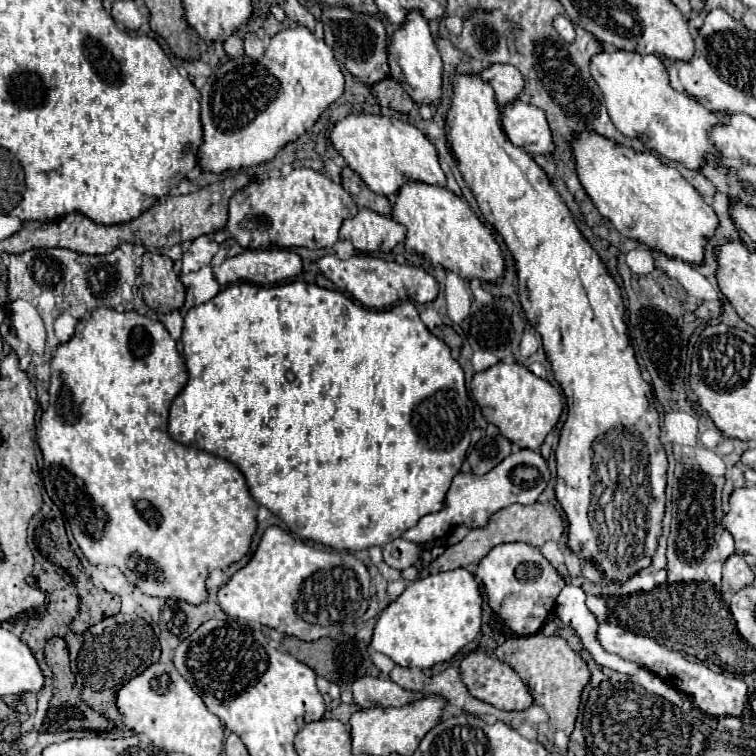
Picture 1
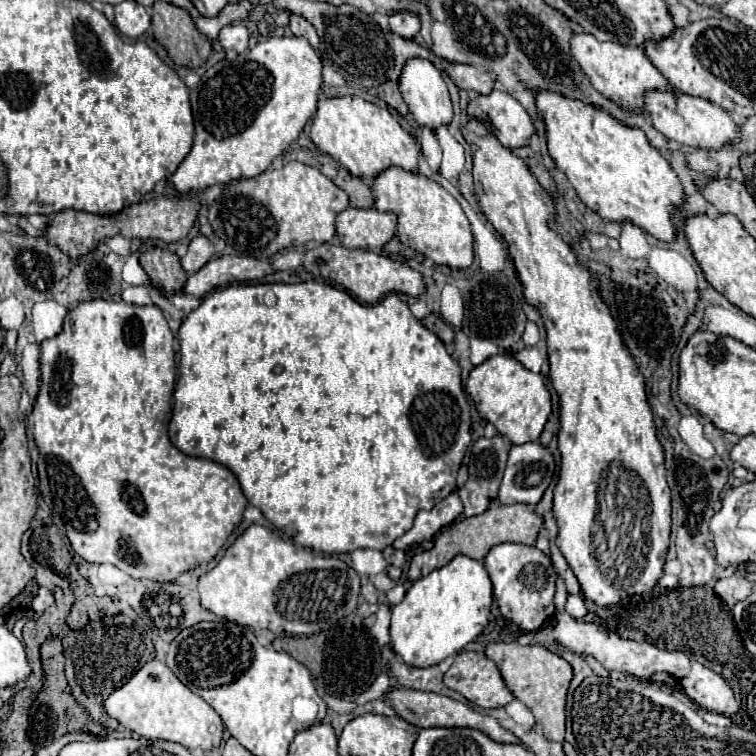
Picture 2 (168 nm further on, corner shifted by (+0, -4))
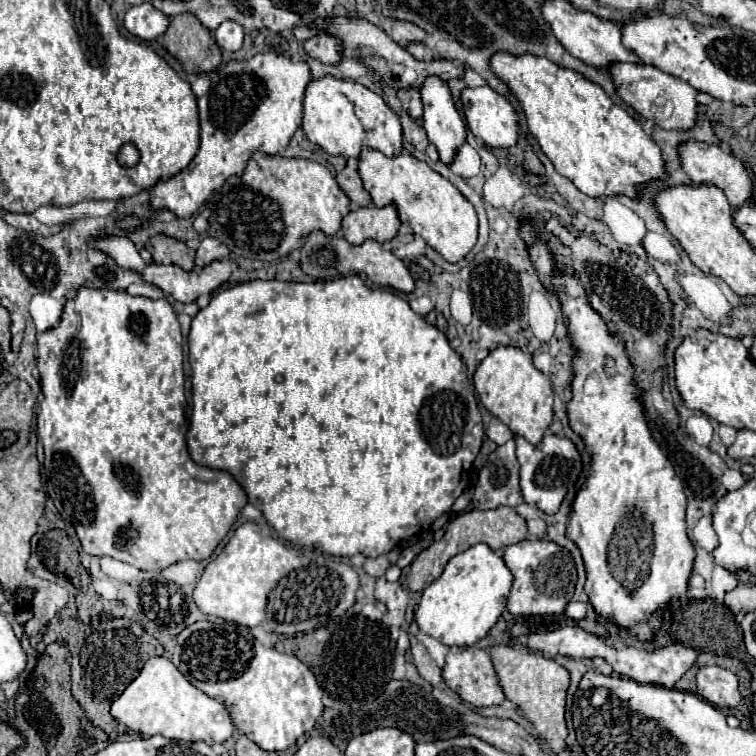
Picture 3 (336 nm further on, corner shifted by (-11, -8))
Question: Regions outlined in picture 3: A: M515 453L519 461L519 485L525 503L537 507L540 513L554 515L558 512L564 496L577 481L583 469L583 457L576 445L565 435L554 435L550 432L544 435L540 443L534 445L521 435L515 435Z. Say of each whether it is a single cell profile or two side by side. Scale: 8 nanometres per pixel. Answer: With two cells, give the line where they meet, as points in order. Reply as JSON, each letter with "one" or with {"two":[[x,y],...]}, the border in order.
{"A":"one"}

